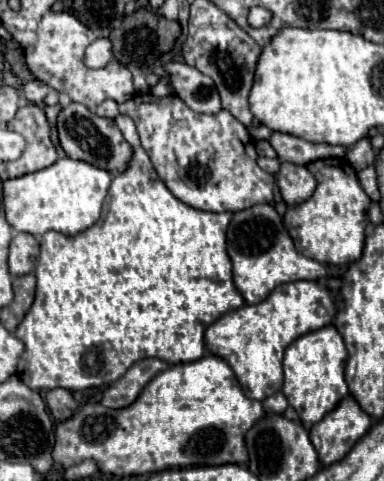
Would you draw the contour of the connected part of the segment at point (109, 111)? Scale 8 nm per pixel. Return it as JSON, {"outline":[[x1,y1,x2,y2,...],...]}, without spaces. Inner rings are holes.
{"outline":[[104,100,98,108,96,114,102,118,116,118,118,116,118,104,114,100]]}

